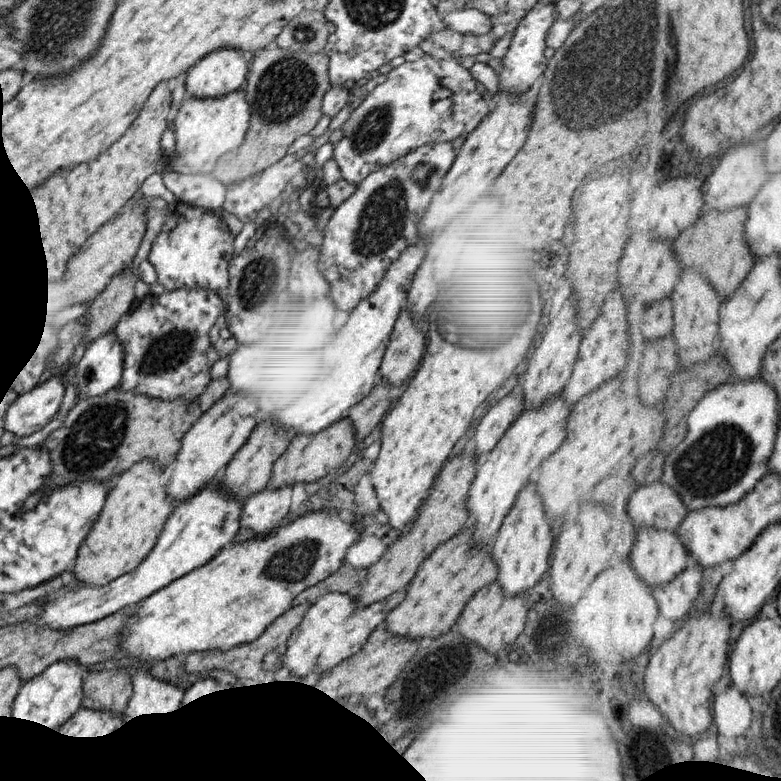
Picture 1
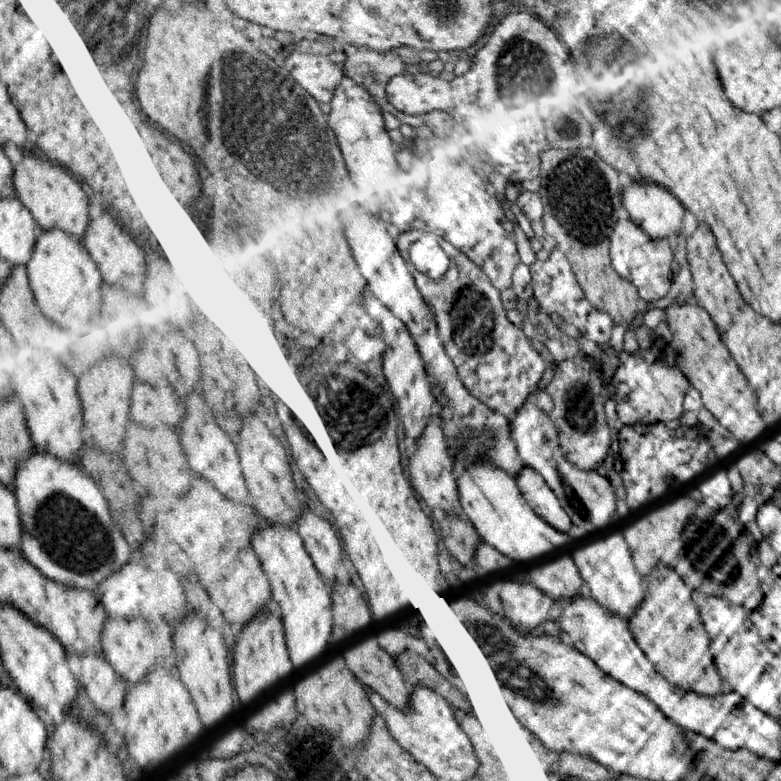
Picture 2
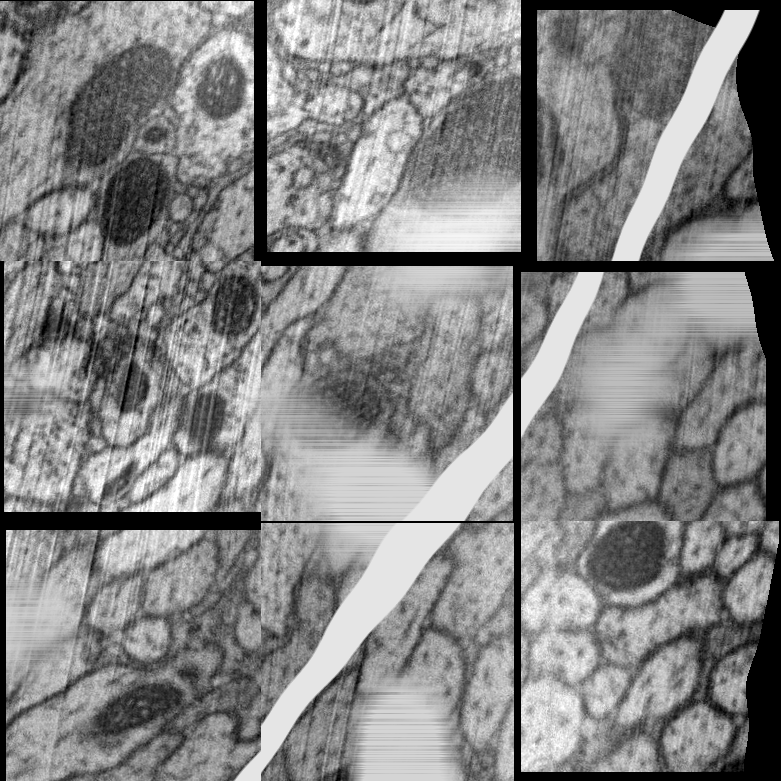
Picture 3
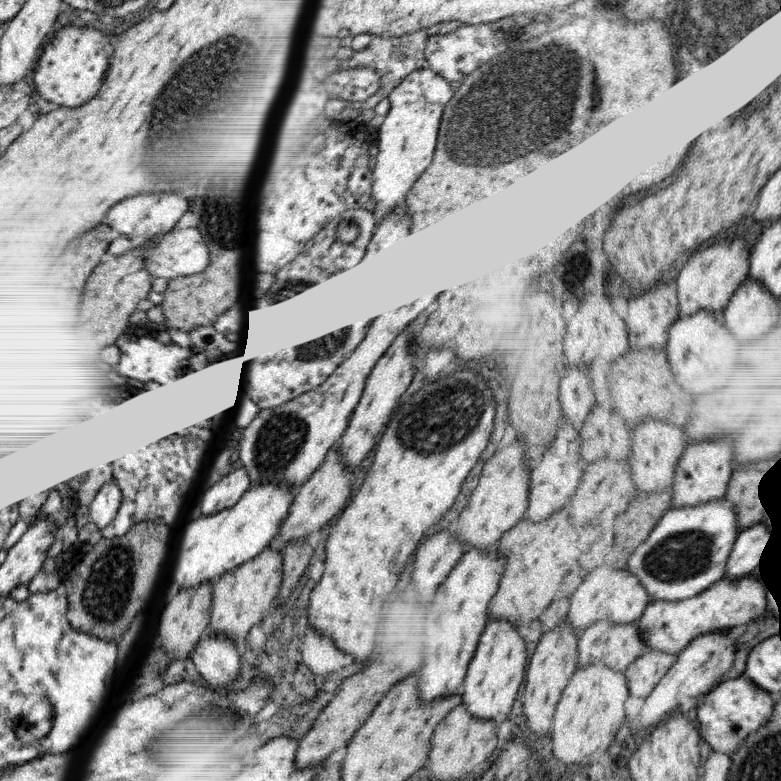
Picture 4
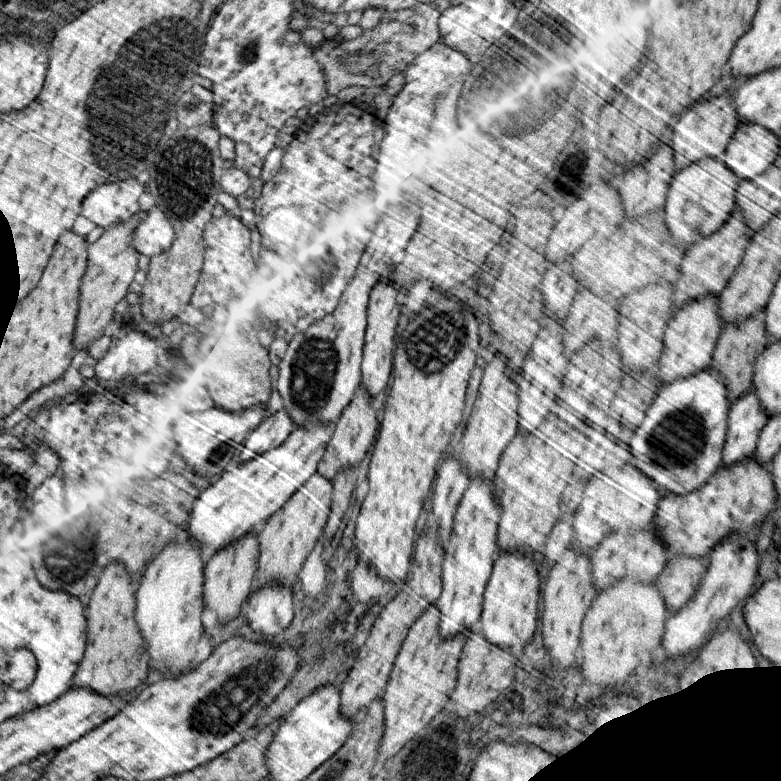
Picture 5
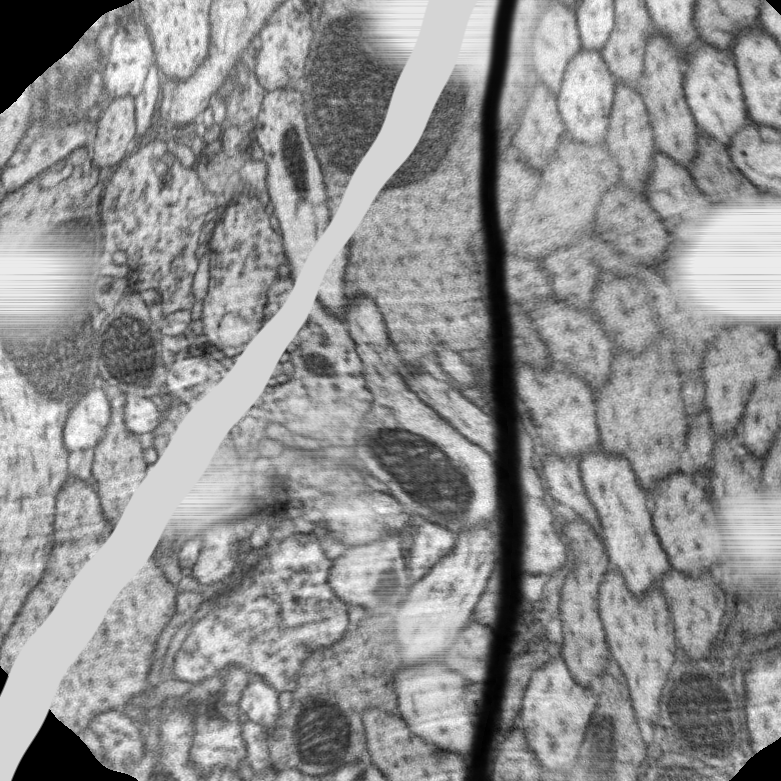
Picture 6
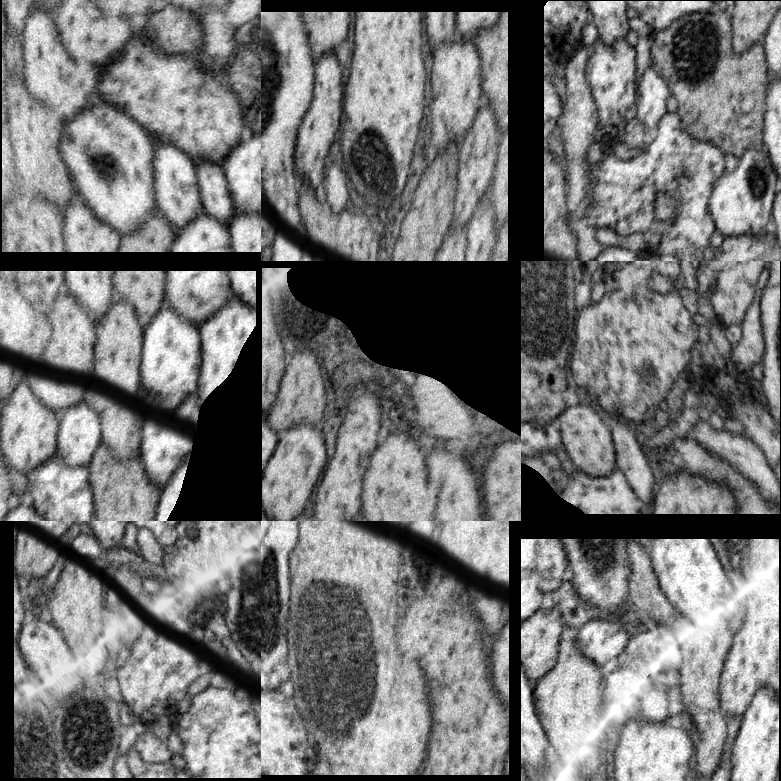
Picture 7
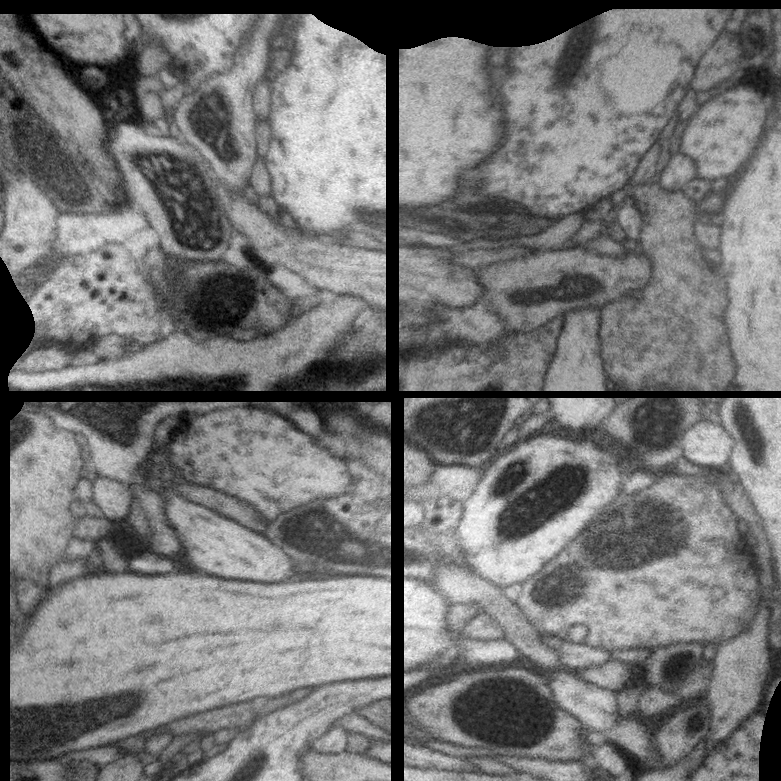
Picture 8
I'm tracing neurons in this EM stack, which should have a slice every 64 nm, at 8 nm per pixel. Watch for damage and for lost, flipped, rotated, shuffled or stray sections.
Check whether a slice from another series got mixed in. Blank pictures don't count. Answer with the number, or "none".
8

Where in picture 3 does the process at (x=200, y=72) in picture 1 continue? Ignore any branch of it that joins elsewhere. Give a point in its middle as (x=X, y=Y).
(x=60, y=213)

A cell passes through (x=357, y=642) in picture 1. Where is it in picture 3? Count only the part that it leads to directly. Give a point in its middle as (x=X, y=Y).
(x=213, y=754)

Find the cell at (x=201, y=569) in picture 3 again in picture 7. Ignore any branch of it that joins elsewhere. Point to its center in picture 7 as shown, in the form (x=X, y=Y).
(x=567, y=695)

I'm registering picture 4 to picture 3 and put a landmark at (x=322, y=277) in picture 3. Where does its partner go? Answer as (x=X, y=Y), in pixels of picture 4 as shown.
(x=397, y=227)

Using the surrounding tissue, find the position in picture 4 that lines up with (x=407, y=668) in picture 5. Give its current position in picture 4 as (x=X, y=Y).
(x=368, y=742)

